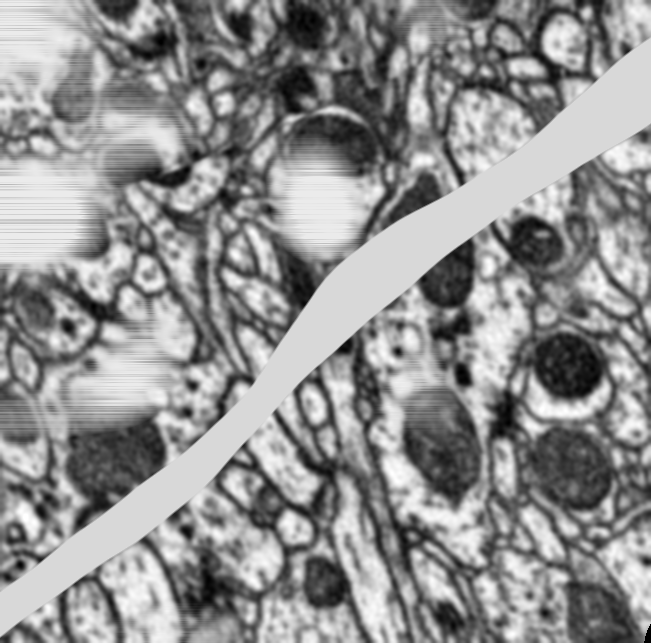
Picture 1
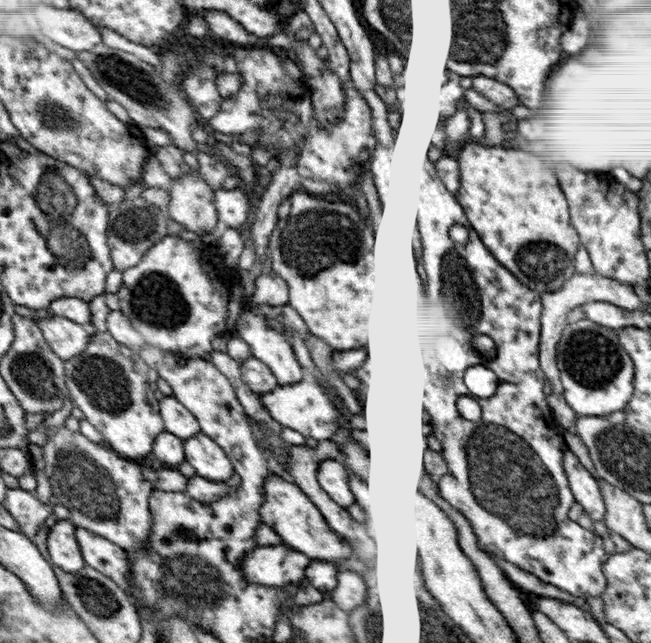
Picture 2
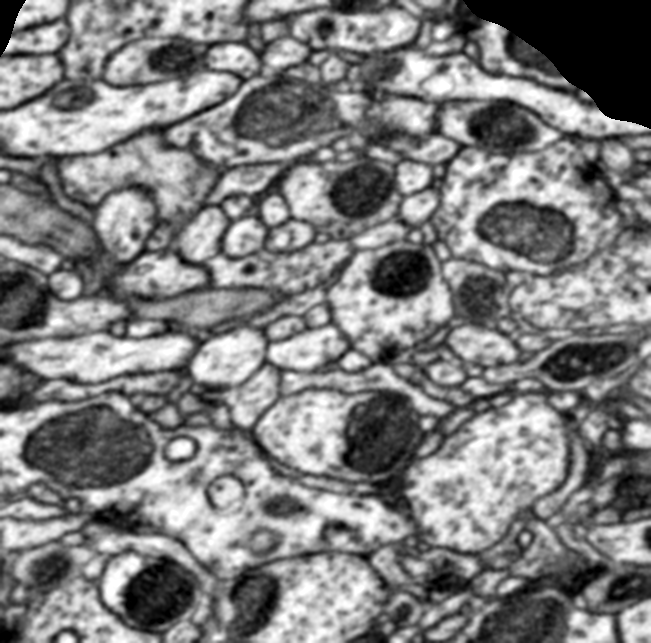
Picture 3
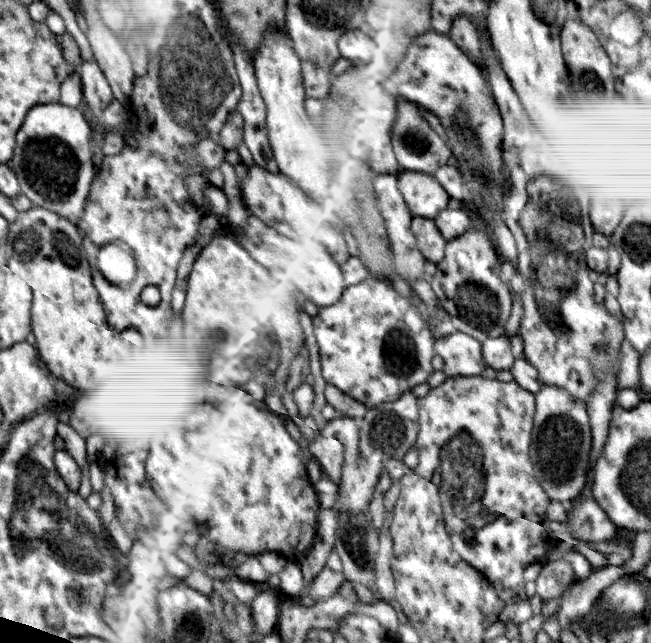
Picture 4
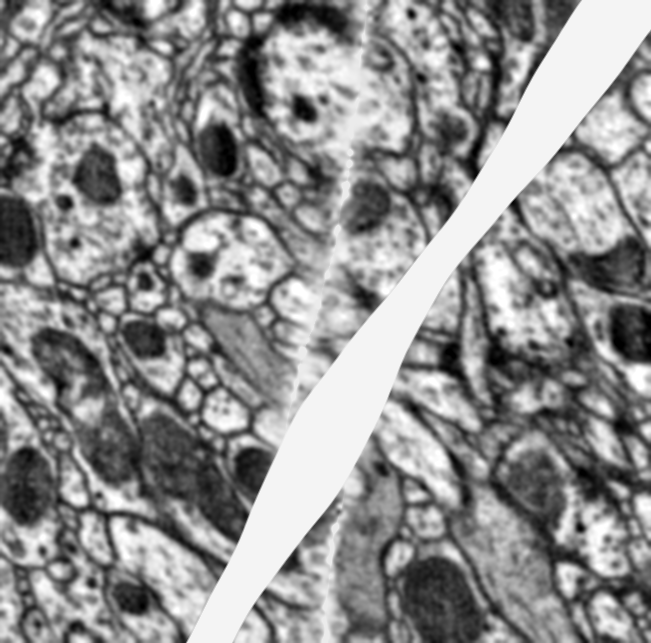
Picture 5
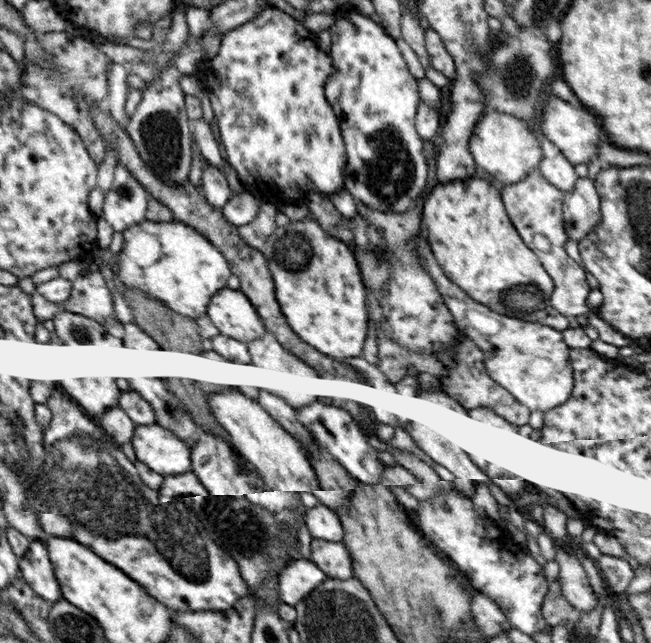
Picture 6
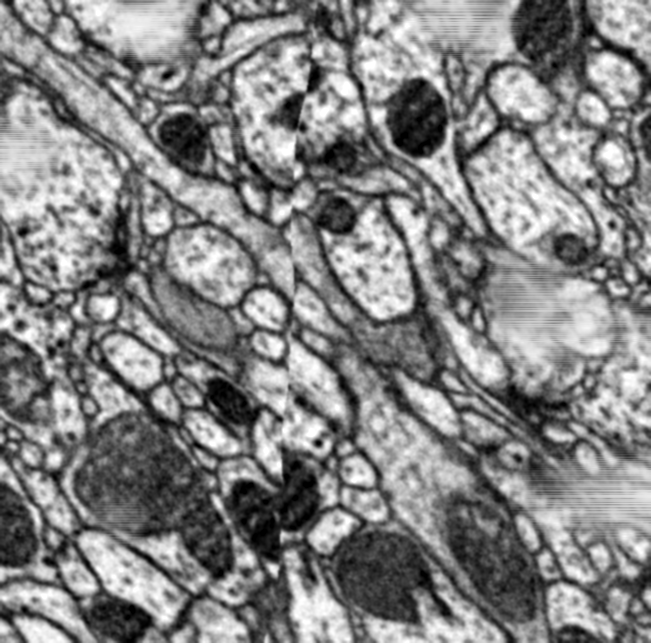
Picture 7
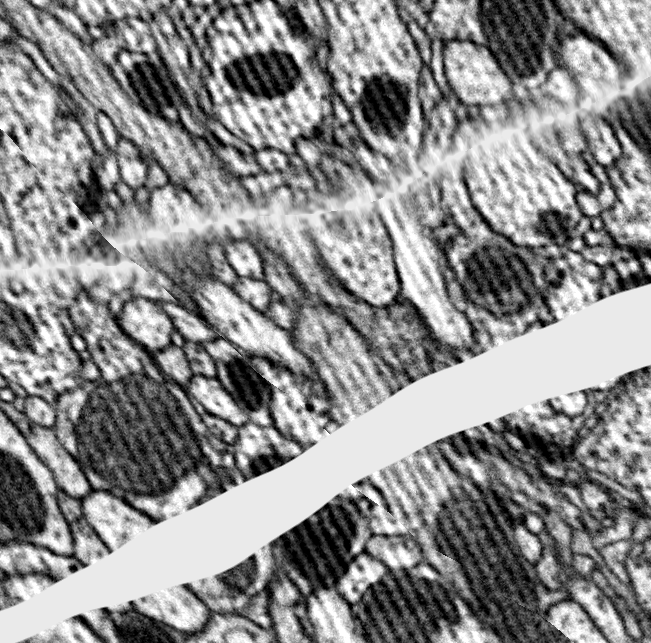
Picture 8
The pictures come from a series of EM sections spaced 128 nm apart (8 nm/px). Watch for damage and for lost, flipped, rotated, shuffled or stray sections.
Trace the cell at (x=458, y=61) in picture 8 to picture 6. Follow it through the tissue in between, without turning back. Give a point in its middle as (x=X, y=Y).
(x=504, y=146)

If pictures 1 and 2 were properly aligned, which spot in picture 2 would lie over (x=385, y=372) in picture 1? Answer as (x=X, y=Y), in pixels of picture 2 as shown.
(x=438, y=423)

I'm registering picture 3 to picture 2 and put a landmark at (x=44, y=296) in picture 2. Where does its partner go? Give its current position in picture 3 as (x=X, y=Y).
(x=458, y=177)

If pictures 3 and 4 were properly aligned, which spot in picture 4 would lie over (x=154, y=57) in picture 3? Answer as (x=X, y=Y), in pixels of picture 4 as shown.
(x=593, y=81)

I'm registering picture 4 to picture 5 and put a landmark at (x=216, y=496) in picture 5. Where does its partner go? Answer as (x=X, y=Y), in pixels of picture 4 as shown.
(x=465, y=131)

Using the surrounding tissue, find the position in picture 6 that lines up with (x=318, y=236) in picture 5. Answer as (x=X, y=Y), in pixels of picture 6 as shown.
(x=252, y=252)

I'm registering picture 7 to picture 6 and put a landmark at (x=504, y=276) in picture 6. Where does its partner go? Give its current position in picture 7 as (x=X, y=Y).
(x=545, y=223)

